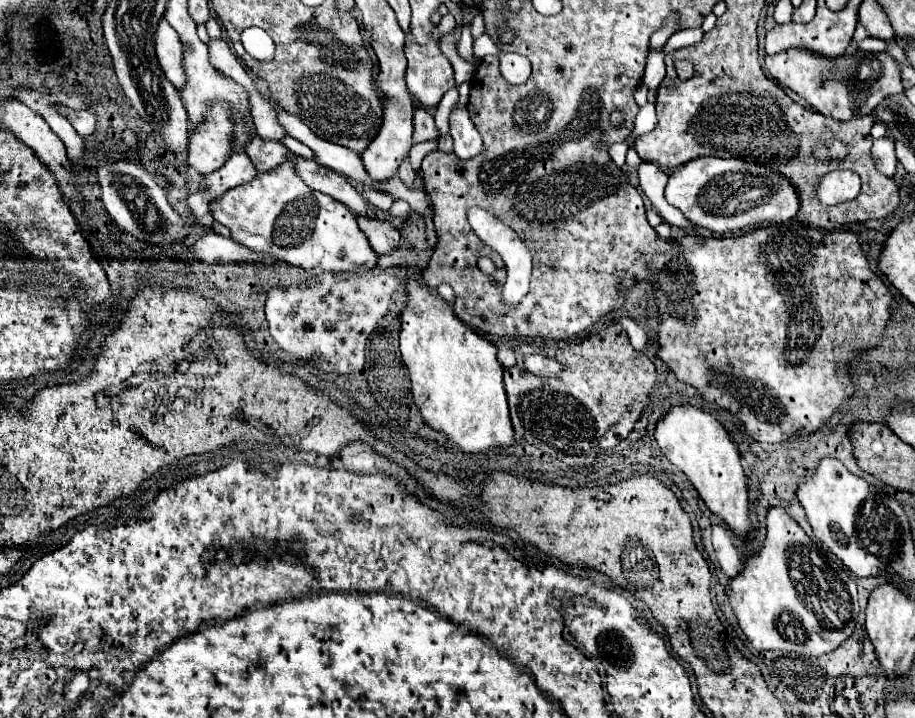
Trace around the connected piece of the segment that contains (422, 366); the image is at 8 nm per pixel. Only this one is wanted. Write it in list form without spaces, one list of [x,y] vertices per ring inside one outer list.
[[[408,279],[408,305],[400,317],[400,351],[410,371],[412,395],[424,421],[430,429],[444,433],[464,453],[486,453],[490,447],[514,445],[514,429],[508,411],[508,397],[504,389],[504,369],[496,361],[496,347],[484,341],[472,327],[456,319],[454,311],[440,299],[438,293],[428,287],[420,287],[414,279]]]

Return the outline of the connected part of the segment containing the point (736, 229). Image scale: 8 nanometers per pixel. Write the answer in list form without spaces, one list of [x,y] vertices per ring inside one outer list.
[[[694,159],[670,175],[664,195],[666,201],[678,207],[692,223],[718,235],[736,235],[788,221],[798,211],[796,191],[792,191],[792,185],[780,173],[740,159]]]

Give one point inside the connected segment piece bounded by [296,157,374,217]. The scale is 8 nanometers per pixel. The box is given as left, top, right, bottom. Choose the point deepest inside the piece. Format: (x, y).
(319, 178)

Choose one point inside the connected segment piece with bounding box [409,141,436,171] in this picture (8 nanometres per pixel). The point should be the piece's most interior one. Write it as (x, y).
(417, 152)

